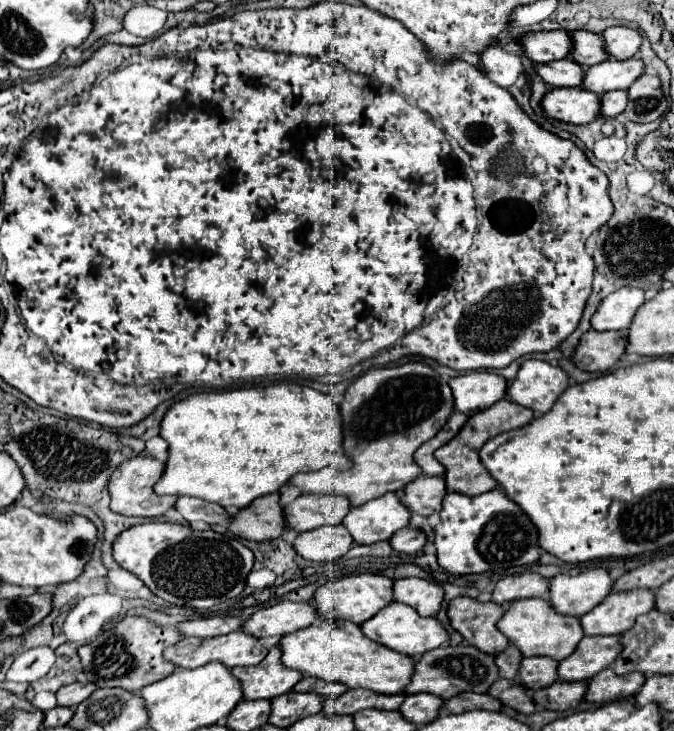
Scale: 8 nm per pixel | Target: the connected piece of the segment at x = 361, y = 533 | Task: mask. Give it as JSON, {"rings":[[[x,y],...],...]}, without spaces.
{"rings":[[[388,492],[370,504],[350,508],[342,524],[356,544],[374,544],[378,540],[388,540],[396,530],[406,528],[408,520],[410,512],[400,504],[398,494]]]}

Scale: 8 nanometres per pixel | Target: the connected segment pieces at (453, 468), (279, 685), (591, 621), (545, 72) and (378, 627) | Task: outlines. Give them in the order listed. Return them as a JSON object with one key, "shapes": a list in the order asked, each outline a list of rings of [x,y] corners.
{"shapes":[[[[500,400],[496,404],[492,404],[486,410],[476,412],[474,416],[468,418],[468,422],[462,426],[462,430],[458,432],[458,436],[454,436],[454,440],[450,440],[448,444],[444,444],[442,448],[438,448],[434,452],[436,460],[446,468],[444,472],[444,480],[446,480],[446,488],[458,494],[466,494],[466,496],[478,496],[484,492],[490,492],[496,488],[496,482],[492,480],[492,476],[482,468],[480,458],[478,458],[478,450],[482,448],[482,444],[502,432],[514,430],[514,428],[522,428],[524,424],[528,424],[534,418],[534,412],[530,412],[528,408],[514,404],[510,400]]],[[[272,646],[268,656],[256,666],[232,668],[232,674],[242,682],[244,698],[272,700],[280,694],[288,694],[296,682],[304,678],[302,672],[286,668],[282,664],[282,646]]],[[[652,590],[612,592],[598,608],[582,616],[586,634],[622,634],[630,630],[638,616],[656,608],[656,594]]],[[[556,60],[554,64],[536,64],[538,74],[544,78],[546,84],[550,86],[582,86],[584,82],[584,66],[580,66],[576,60]]],[[[402,602],[390,604],[390,608],[384,608],[382,612],[378,612],[378,616],[372,616],[370,620],[366,620],[362,624],[362,632],[370,640],[376,640],[376,642],[380,642],[396,652],[402,652],[406,656],[412,656],[412,658],[418,658],[428,650],[440,648],[440,646],[448,644],[448,640],[450,640],[448,630],[442,626],[442,622],[438,618],[422,618],[422,616],[418,616],[418,612],[414,612],[414,608],[410,608]]]]}

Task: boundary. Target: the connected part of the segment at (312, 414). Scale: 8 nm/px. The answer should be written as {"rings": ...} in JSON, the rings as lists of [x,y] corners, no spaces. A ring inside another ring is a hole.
{"rings":[[[292,382],[274,383],[267,387],[251,386],[230,392],[200,392],[172,404],[160,424],[160,436],[168,444],[168,460],[164,474],[154,484],[156,494],[174,490],[182,494],[172,496],[194,496],[206,502],[222,504],[226,510],[246,508],[254,498],[278,492],[294,474],[314,472],[324,467],[337,470],[337,458],[329,458],[328,446],[332,432],[340,434],[340,468],[348,468],[350,460],[342,450],[342,420],[338,406],[322,392],[310,386],[298,386]]]}

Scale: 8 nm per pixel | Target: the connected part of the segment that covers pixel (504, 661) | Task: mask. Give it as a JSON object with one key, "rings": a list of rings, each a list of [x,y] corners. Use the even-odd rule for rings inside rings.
{"rings":[[[512,644],[502,654],[498,654],[496,660],[498,660],[498,668],[502,668],[502,678],[516,678],[522,658],[524,658],[522,652]]]}

